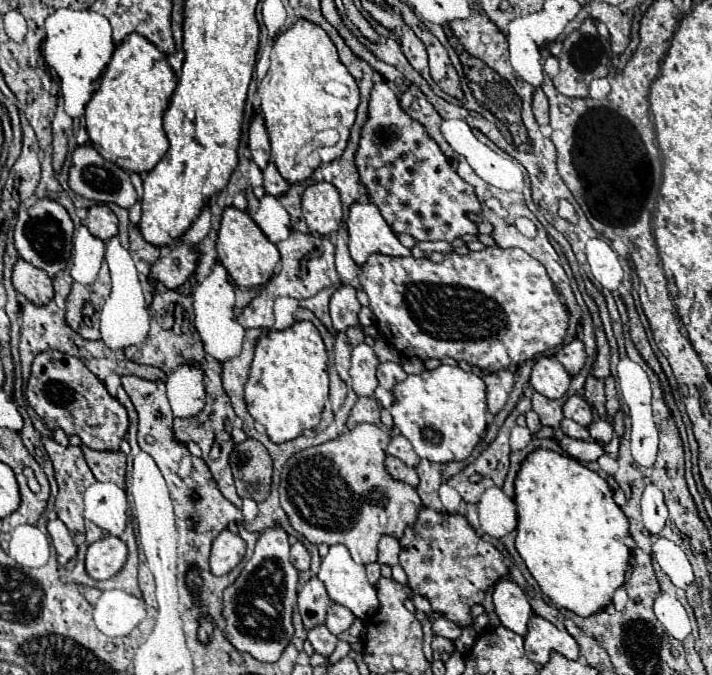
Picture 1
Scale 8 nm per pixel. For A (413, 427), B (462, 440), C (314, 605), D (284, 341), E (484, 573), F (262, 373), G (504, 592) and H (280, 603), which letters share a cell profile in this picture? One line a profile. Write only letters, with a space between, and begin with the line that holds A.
A B
C
D F
E
G
H

